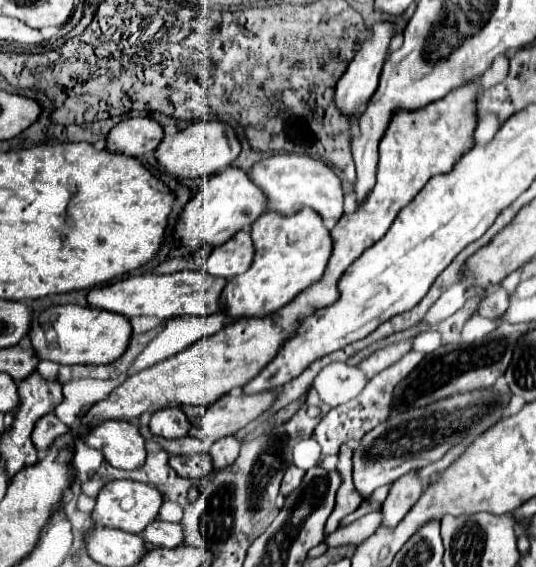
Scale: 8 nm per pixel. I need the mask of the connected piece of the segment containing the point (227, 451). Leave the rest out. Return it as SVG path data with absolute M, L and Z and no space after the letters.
M233 434L217 440L209 450L213 456L213 466L223 468L223 466L229 466L231 462L235 462L235 458L239 456L239 446L241 446L241 442Z

